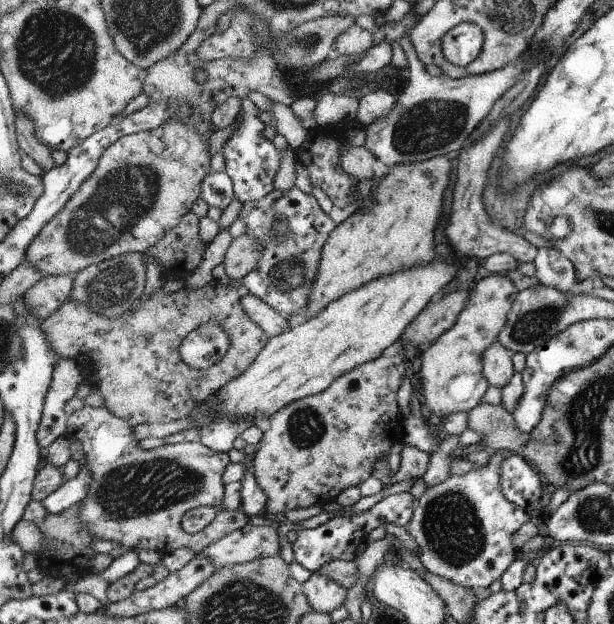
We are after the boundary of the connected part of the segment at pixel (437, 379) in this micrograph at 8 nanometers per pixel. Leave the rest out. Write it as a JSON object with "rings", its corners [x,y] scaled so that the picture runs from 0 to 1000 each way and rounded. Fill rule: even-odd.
{"rings":[[[785,438],[774,460],[762,466],[761,489],[746,505],[743,521],[718,535],[704,554],[687,566],[682,607],[689,611],[697,652],[718,671],[746,659],[765,660],[780,651],[798,619],[788,603],[788,567],[811,546],[814,530],[826,521],[827,505],[847,465],[831,442]]]}

